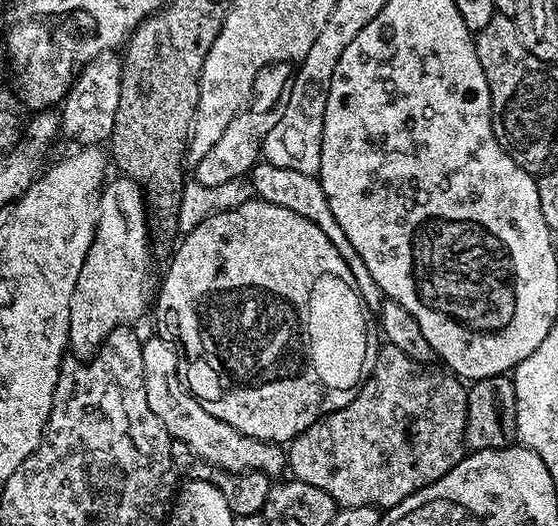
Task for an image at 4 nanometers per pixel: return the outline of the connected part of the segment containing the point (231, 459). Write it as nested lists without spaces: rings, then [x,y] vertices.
[[[152,335],[143,341],[143,374],[145,375],[145,395],[149,399],[149,408],[153,415],[161,419],[165,431],[174,440],[185,443],[201,459],[210,465],[219,465],[230,473],[266,473],[275,479],[285,469],[285,449],[282,444],[273,441],[253,439],[241,435],[237,427],[231,427],[221,419],[209,415],[205,407],[191,394],[183,380],[179,368],[179,356],[175,346],[165,337]]]

